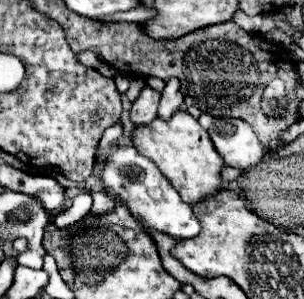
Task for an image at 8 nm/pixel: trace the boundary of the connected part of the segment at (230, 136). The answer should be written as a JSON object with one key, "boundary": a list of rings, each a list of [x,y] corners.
{"boundary":[[[214,118],[208,134],[226,166],[246,170],[264,158],[264,146],[248,122],[238,118]]]}

